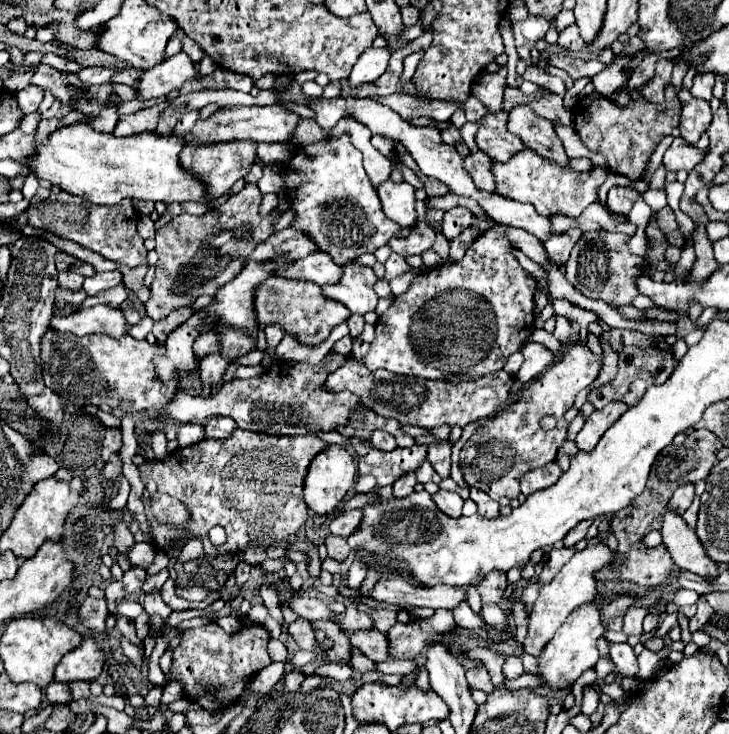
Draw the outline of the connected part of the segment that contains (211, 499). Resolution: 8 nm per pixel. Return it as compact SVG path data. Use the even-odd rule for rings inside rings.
M235 429L231 437L225 441L213 441L203 439L191 447L181 447L171 451L163 461L153 461L147 465L141 465L141 481L147 483L153 479L157 483L159 493L169 493L171 497L177 497L185 501L187 509L191 511L193 523L189 529L183 529L183 541L199 537L203 541L207 555L217 553L243 553L251 547L271 547L279 541L287 541L303 527L307 521L307 505L303 501L303 479L307 475L307 467L311 459L323 451L327 443L317 439L315 435L303 435L303 437L289 437L289 435L269 435L269 433L251 433L243 429ZM213 525L223 525L227 531L227 543L219 549L211 545L207 531Z

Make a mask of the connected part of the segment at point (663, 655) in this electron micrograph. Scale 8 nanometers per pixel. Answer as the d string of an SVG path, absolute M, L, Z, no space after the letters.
M680 640L663 647L663 649L657 653L653 653L645 648L641 654L638 655L639 675L637 675L637 677L639 677L639 679L651 679L651 677L657 673L657 667L661 665L661 661L667 661L667 657L669 657L671 651L682 651L684 647L683 642Z

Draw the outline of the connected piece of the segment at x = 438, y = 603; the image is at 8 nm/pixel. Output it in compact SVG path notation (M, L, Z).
M391 575L389 579L379 579L371 591L371 597L379 603L397 605L403 609L411 607L431 607L431 609L455 609L459 603L467 601L467 591L451 585L437 587L421 587L405 581L399 575Z

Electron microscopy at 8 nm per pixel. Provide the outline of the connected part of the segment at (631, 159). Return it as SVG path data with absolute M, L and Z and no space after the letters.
M669 83L665 89L665 103L653 105L643 97L639 101L631 101L631 107L617 107L613 101L601 95L587 95L581 97L575 105L573 113L573 127L579 133L581 141L589 147L589 151L597 151L607 159L607 169L611 173L619 173L637 181L643 177L647 161L655 147L661 143L665 135L669 135L675 127L679 127L681 105Z

